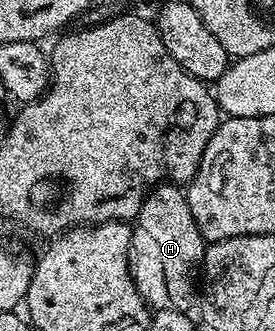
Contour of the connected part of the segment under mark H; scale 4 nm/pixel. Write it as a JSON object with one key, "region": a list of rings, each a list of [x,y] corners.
{"region":[[[163,182],[148,192],[132,224],[127,267],[135,288],[152,310],[190,312],[197,301],[193,275],[202,264],[206,239],[196,227],[184,190]]]}

